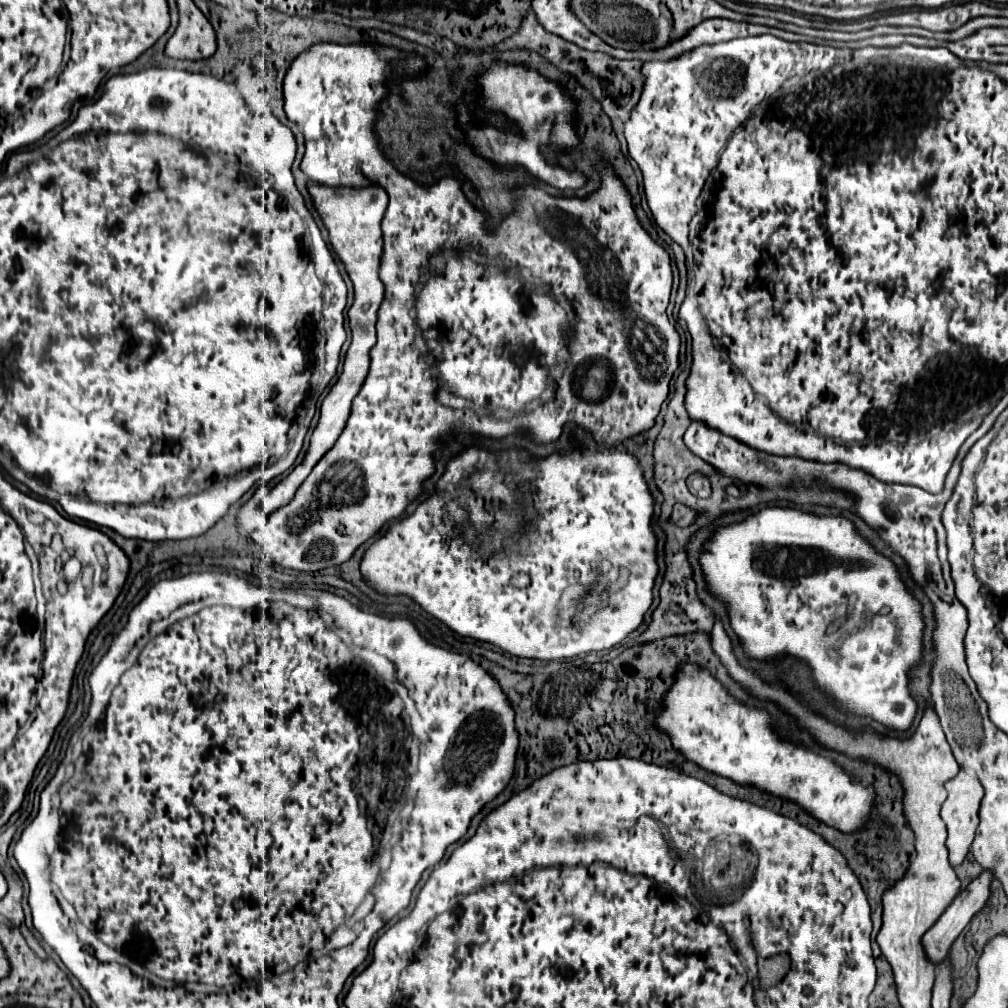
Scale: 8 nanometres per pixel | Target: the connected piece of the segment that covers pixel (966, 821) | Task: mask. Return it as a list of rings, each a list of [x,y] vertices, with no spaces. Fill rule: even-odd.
[[[960,768],[958,776],[954,776],[948,782],[948,786],[950,786],[950,794],[948,794],[946,802],[942,804],[942,820],[948,826],[948,842],[946,842],[946,846],[950,850],[950,866],[956,868],[956,866],[960,866],[964,862],[966,854],[970,852],[970,844],[974,840],[974,832],[978,828],[978,822],[980,822],[978,810],[980,810],[980,802],[982,802],[982,796],[984,796],[984,788],[978,782],[978,778],[964,772],[964,768]]]

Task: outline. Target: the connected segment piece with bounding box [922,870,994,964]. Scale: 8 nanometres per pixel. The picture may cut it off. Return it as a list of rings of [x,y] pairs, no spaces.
[[[982,870],[948,906],[948,910],[938,918],[938,922],[924,934],[922,942],[928,958],[938,964],[950,950],[952,942],[964,930],[964,926],[972,920],[976,912],[980,912],[990,896],[990,884],[994,880],[992,870]]]

